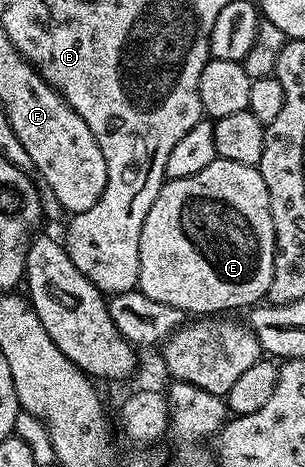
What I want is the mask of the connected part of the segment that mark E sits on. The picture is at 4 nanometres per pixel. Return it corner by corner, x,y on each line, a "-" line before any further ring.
216,159
190,178
169,180
160,187
140,239
139,291
154,302
166,302
196,318
232,314
235,308
251,309
265,299
274,278
276,231
270,210
270,194
259,167

